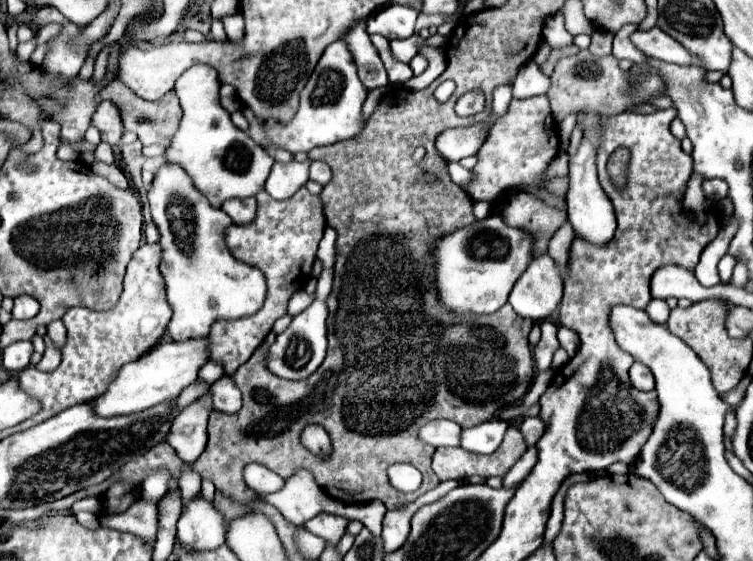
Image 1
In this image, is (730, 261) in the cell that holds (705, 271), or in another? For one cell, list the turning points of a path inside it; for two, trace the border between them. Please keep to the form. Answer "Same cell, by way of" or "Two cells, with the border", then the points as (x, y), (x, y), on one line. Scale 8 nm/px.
Two cells, with the border (721, 283), (718, 264), (720, 263), (720, 260), (728, 253)

